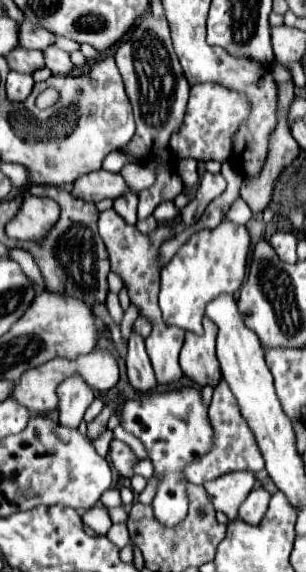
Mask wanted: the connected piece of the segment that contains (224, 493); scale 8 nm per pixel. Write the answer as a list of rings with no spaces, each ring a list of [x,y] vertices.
[[[239,471],[221,475],[219,479],[215,479],[215,483],[207,483],[205,489],[211,495],[211,503],[215,505],[215,509],[223,511],[229,517],[229,521],[235,521],[237,509],[253,489],[255,481],[255,473]]]

